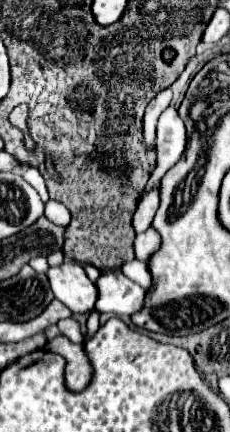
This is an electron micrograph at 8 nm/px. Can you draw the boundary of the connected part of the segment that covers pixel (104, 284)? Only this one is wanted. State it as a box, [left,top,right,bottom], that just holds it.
[95,269,145,317]

